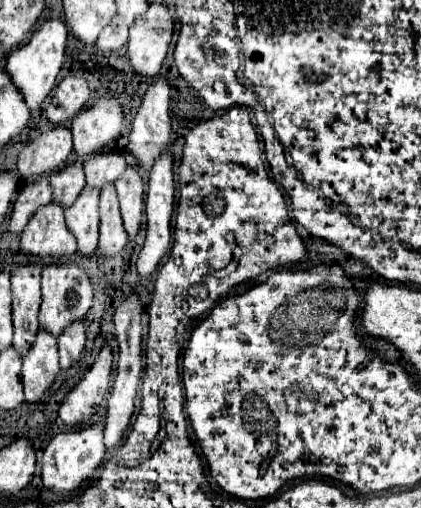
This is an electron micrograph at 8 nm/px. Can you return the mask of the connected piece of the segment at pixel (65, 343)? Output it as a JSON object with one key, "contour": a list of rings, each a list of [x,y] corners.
{"contour":[[[72,323],[64,329],[64,333],[58,337],[58,349],[60,349],[60,369],[68,371],[72,365],[76,365],[84,353],[86,347],[86,335],[82,323]]]}

